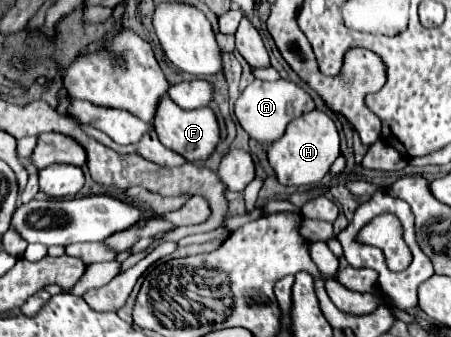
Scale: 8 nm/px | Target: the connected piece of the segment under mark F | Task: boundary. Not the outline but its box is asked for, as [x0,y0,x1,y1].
[152,96,220,162]

